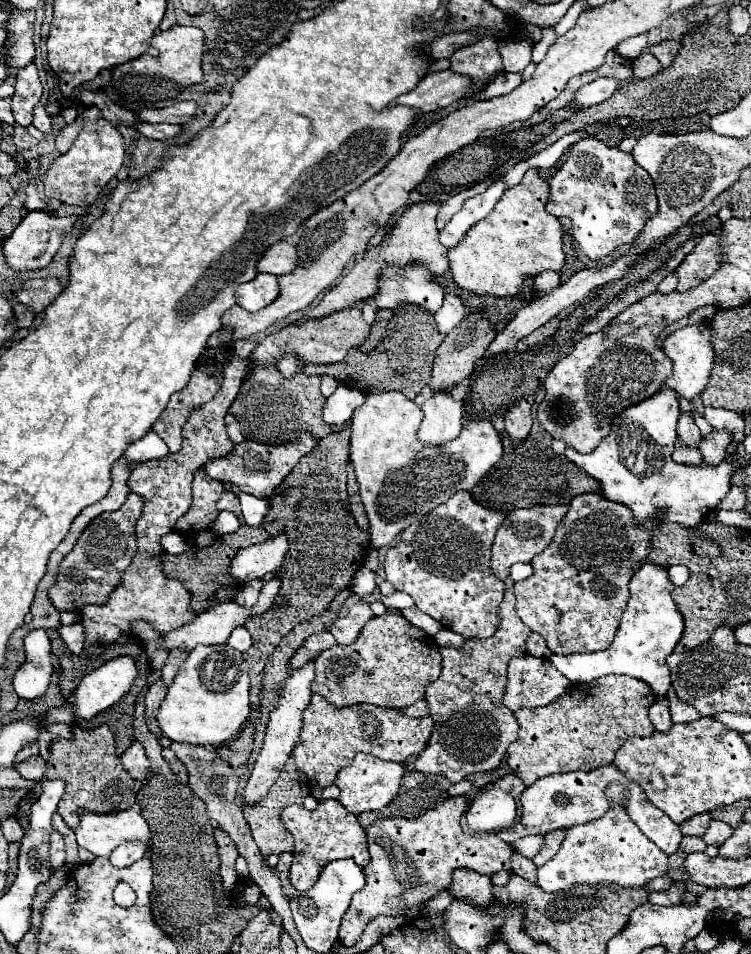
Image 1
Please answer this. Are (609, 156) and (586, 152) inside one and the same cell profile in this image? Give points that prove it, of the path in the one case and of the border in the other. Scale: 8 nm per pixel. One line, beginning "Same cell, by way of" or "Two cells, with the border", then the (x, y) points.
Same cell, by way of (597, 151)

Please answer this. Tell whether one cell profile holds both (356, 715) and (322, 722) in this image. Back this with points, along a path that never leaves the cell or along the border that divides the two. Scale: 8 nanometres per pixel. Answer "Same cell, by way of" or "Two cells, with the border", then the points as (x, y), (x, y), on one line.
Same cell, by way of (339, 721)

